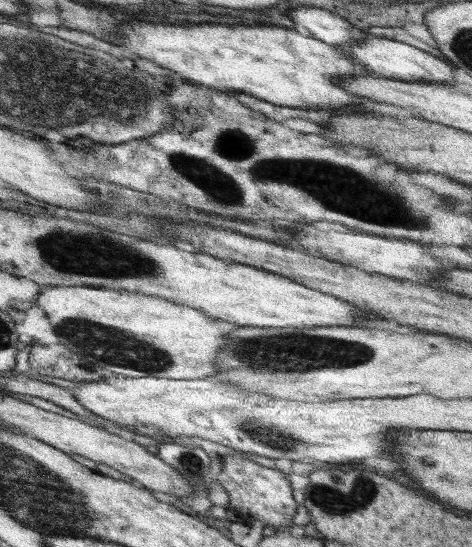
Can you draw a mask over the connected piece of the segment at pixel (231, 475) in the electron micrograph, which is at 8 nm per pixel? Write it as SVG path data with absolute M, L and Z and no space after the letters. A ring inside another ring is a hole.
M236 451L236 454L221 456L223 468L215 476L229 496L227 506L236 510L239 522L248 522L249 517L256 517L265 525L269 524L282 531L288 530L292 526L298 503L294 499L287 474L275 468L271 469L256 464L252 460L243 458L240 454L241 451Z

